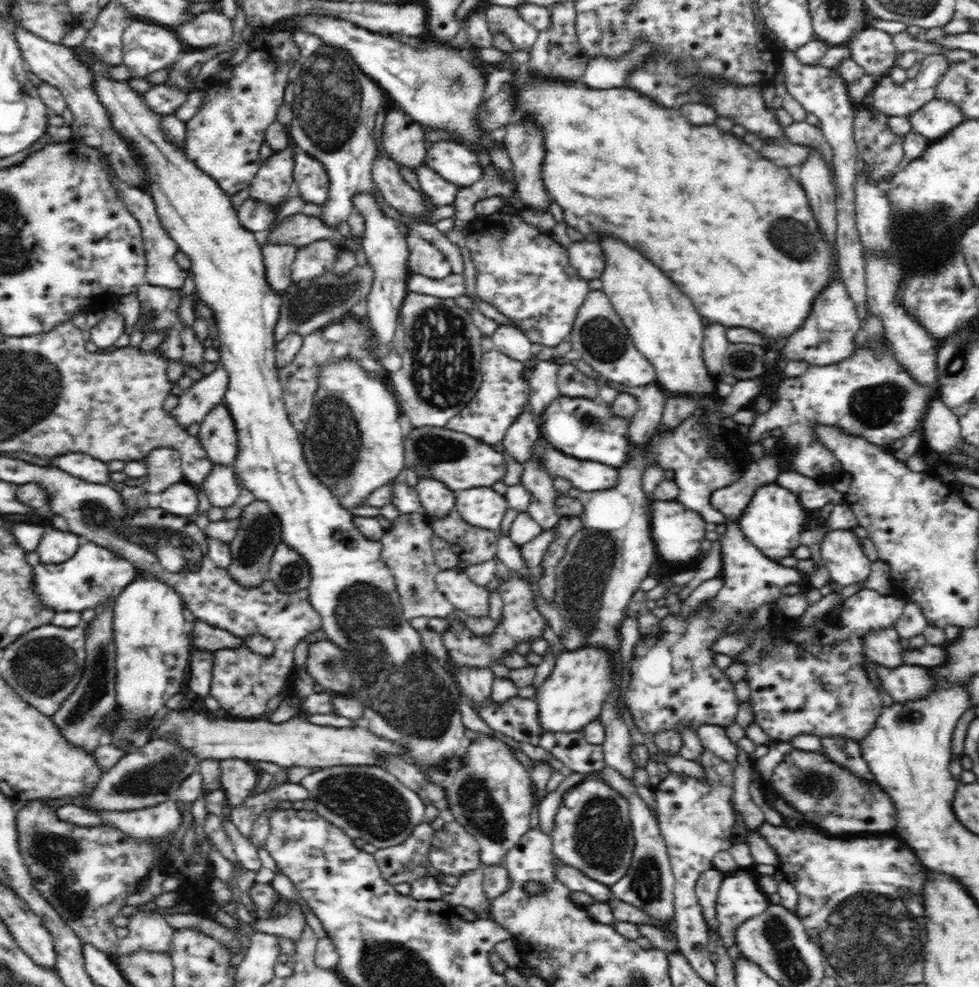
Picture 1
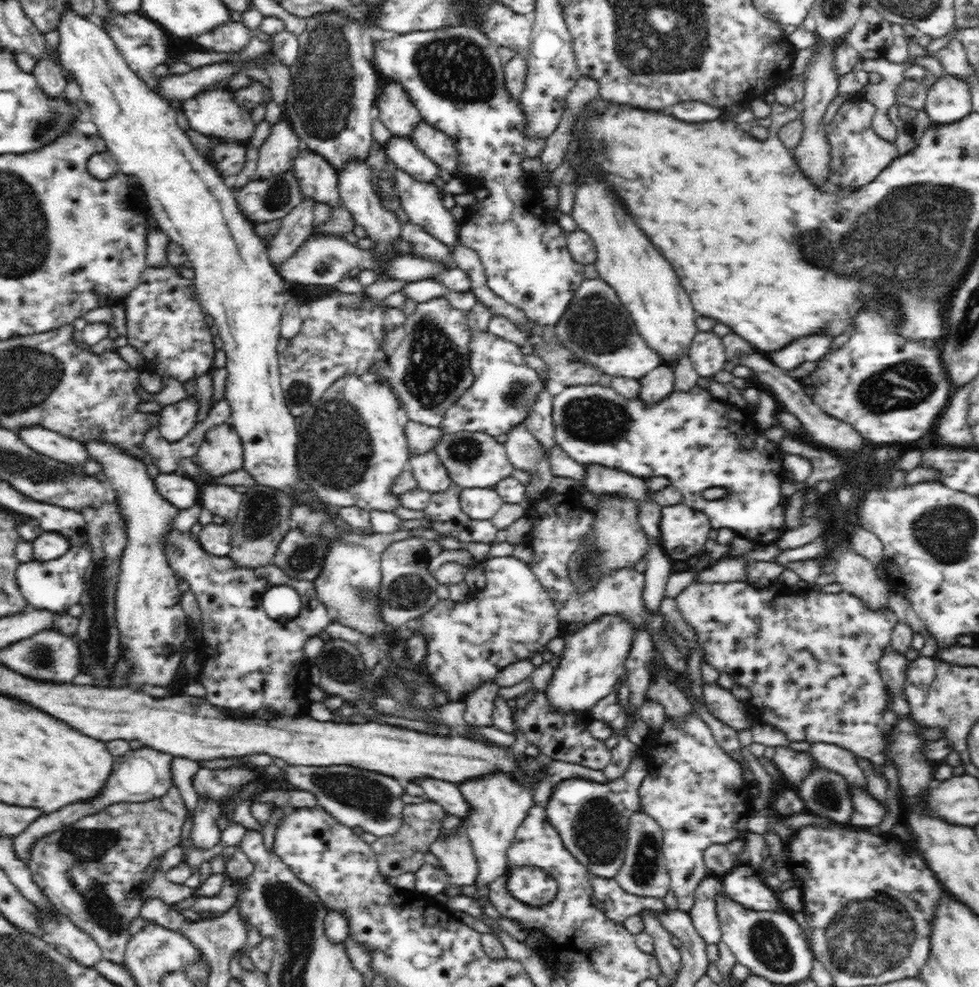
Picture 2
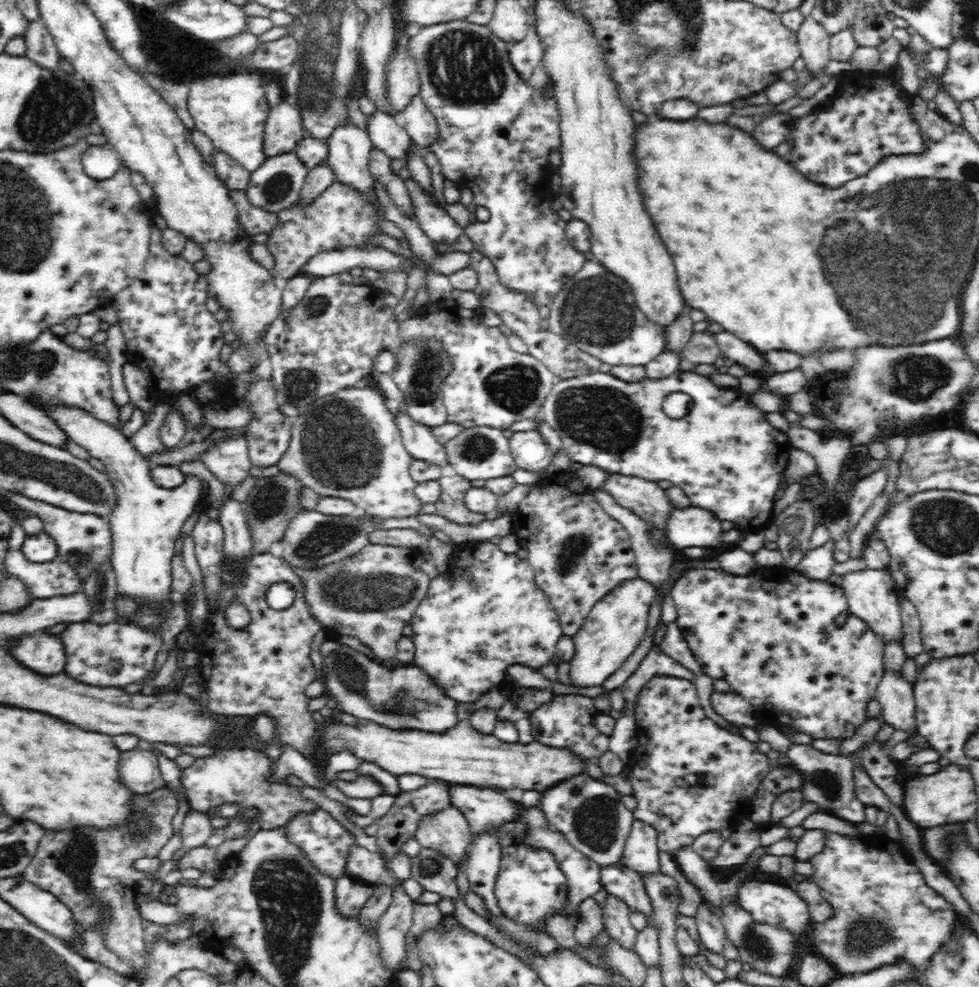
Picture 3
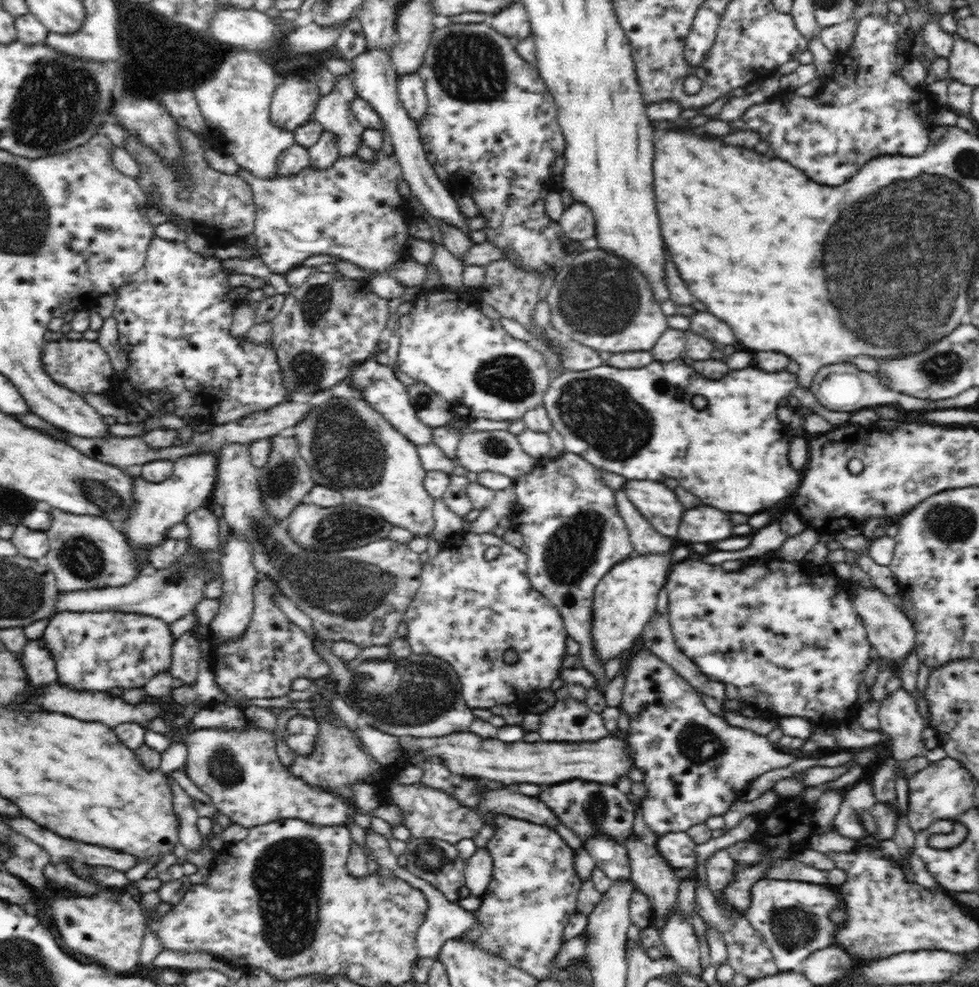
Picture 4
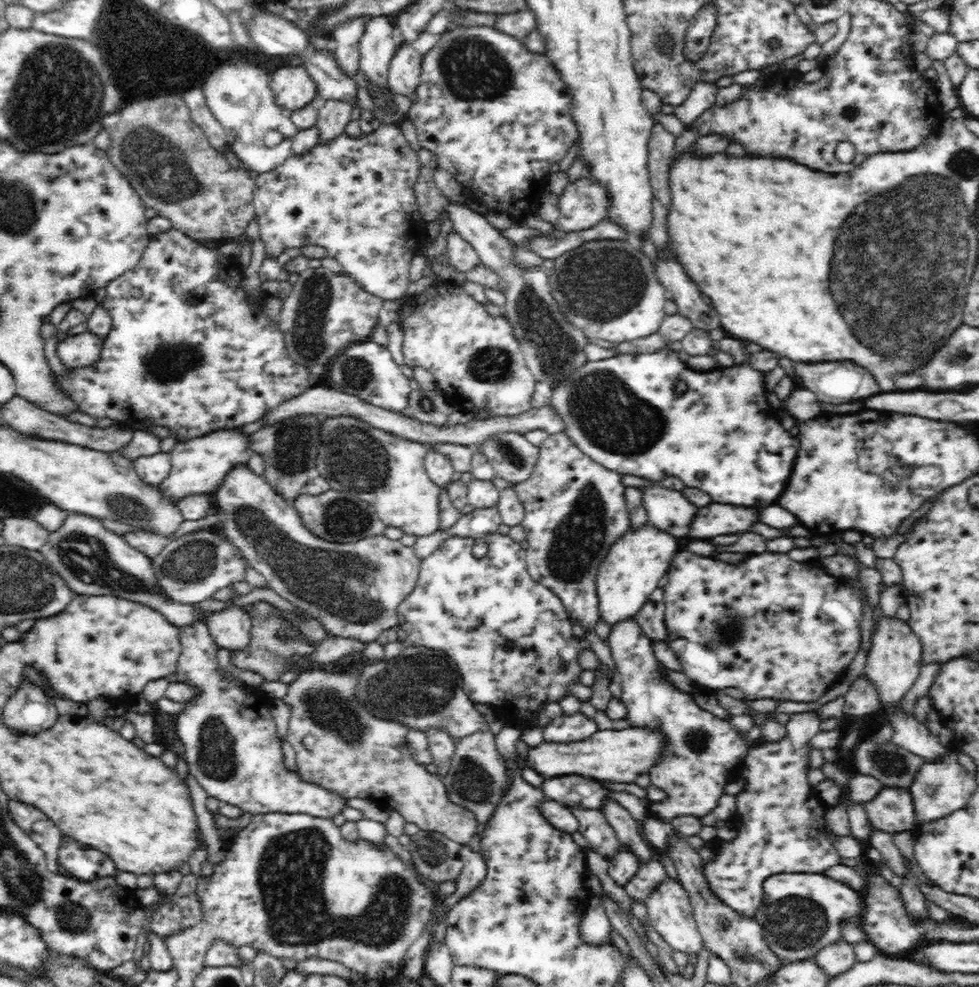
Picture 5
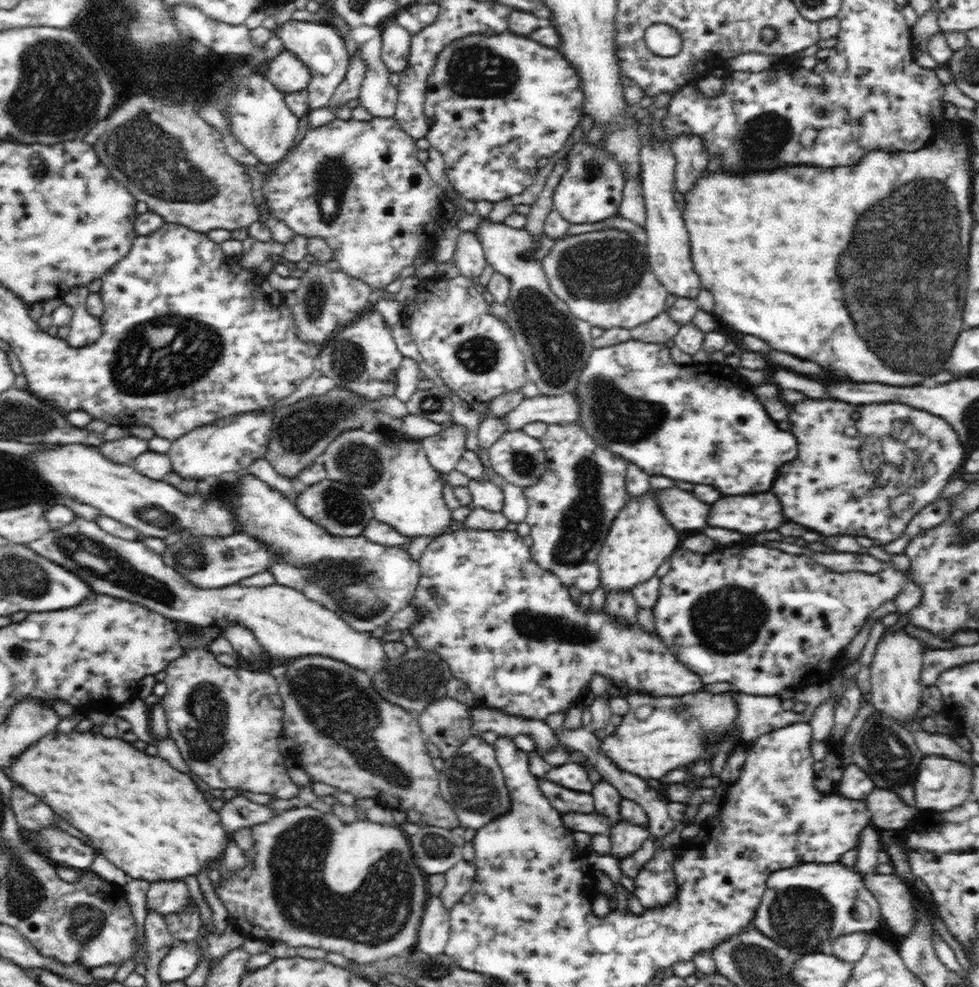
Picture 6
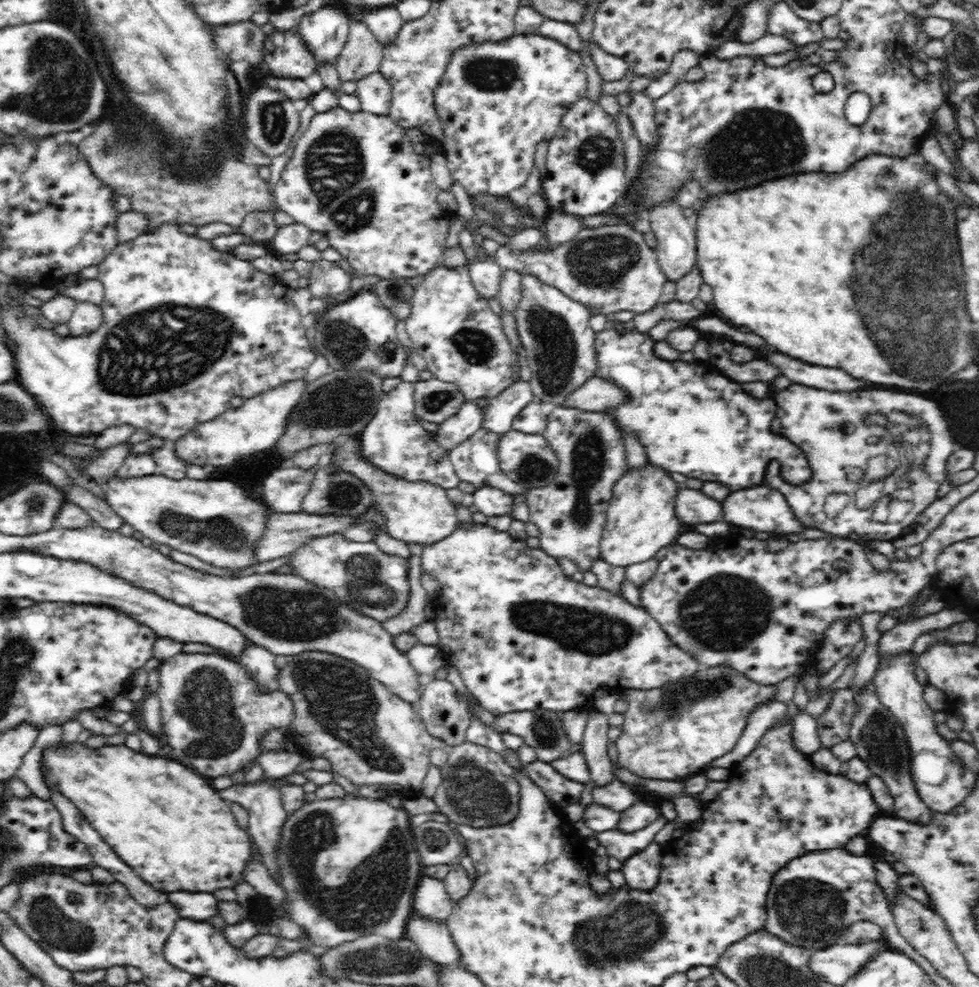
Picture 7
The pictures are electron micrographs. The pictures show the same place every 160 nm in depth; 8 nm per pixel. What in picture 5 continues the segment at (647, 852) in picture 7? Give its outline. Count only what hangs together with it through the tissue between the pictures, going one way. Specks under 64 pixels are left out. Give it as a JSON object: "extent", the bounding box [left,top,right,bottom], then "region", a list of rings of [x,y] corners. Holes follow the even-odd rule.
{"extent":[645,879,704,954],"region":[[[668,879],[659,884],[651,897],[645,902],[650,926],[673,948],[674,951],[688,954],[696,954],[704,944],[700,931],[697,929],[696,921],[692,916],[692,905],[688,893],[677,881]]]}

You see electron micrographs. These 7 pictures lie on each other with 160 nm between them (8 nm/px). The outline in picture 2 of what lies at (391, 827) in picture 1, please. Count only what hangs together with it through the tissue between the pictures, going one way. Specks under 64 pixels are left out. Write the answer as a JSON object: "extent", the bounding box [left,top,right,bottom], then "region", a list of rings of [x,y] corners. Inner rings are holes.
{"extent":[276,760,407,838],"region":[[[278,760],[276,765],[285,773],[288,782],[299,791],[316,797],[316,808],[330,813],[348,828],[362,828],[377,838],[395,835],[404,822],[403,810],[407,805],[405,788],[401,781],[379,772],[347,765],[328,767],[290,766]]]}

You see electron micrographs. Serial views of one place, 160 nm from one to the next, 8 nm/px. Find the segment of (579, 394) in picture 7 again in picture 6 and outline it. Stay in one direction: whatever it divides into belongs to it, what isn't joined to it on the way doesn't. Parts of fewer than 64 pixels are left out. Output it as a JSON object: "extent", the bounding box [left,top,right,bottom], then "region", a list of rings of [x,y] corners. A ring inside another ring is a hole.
{"extent":[500,393,578,432],"region":[[[574,393],[524,398],[515,409],[500,418],[500,423],[504,425],[504,432],[523,430],[525,424],[533,422],[574,423],[578,420],[578,401],[574,400]]]}

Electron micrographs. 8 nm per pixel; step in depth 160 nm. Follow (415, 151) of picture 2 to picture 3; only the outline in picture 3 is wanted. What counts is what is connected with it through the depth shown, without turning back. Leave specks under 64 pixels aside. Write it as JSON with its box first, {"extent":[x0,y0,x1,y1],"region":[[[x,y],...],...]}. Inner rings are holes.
{"extent":[367,111,411,164],"region":[[[377,111],[369,118],[367,133],[374,148],[384,152],[392,160],[400,160],[405,164],[411,139],[396,117],[384,111]]]}

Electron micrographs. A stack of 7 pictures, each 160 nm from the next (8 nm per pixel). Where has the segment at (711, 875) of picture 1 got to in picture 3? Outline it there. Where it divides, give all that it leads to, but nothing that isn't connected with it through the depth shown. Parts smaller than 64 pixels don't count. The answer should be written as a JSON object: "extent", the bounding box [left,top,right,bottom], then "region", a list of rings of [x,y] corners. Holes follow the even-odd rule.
{"extent":[694,901,727,954],"region":[[[702,901],[698,905],[694,920],[697,926],[697,940],[708,950],[722,954],[727,946],[726,933],[720,919],[706,902]]]}

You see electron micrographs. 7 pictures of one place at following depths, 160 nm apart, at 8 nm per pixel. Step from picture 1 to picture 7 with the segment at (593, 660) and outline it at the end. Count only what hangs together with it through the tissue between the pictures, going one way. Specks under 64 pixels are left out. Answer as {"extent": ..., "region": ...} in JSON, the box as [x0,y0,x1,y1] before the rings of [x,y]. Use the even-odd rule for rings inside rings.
{"extent":[600,461,680,570],"region":[[[648,461],[644,464],[644,468],[641,466],[640,469],[626,469],[614,485],[614,498],[609,502],[608,511],[605,513],[607,522],[600,542],[600,558],[609,566],[625,570],[628,566],[654,560],[662,548],[676,543],[680,534],[680,522],[674,512],[676,494],[678,494],[678,484],[668,476],[667,470],[658,468]]]}

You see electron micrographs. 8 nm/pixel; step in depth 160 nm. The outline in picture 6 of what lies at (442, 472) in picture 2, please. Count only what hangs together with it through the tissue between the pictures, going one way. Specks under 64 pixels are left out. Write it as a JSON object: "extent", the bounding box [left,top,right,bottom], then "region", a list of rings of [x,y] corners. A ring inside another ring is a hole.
{"extent":[319,310,403,403],"region":[[[372,310],[372,316],[364,318],[362,322],[345,326],[344,330],[333,333],[319,355],[322,360],[321,374],[332,378],[340,389],[346,389],[375,403],[383,396],[395,396],[397,372],[403,356],[394,344],[392,334],[382,320],[382,314],[377,311]]]}

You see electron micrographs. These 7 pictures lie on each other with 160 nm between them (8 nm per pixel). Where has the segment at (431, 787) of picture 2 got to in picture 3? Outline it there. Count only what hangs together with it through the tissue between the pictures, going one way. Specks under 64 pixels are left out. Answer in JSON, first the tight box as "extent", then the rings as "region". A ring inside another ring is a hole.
{"extent":[444,783,522,836],"region":[[[444,783],[450,802],[466,817],[473,836],[505,822],[518,821],[522,807],[493,788]]]}

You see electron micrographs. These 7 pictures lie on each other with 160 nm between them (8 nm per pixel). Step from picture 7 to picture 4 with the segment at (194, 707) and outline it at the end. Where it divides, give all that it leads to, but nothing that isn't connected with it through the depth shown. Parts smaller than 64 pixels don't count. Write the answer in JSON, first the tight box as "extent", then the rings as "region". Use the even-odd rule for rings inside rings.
{"extent":[169,632,353,828],"region":[[[192,632],[180,636],[172,648],[172,662],[169,672],[173,678],[180,678],[185,684],[193,684],[198,676],[198,660],[200,655],[200,641]],[[260,728],[250,732],[224,732],[224,730],[196,730],[183,738],[188,747],[187,762],[183,769],[187,777],[200,789],[210,796],[211,802],[219,813],[226,814],[232,823],[246,828],[268,824],[278,819],[299,818],[314,823],[317,826],[342,825],[348,816],[353,816],[352,807],[344,801],[320,787],[306,784],[296,778],[289,770],[285,770],[278,759],[272,733]]]}

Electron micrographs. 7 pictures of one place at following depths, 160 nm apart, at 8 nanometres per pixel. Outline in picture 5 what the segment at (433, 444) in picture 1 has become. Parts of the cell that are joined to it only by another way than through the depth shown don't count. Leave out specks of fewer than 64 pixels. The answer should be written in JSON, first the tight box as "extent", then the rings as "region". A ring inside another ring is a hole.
{"extent":[472,432,539,484],"region":[[[494,432],[472,448],[486,457],[500,478],[512,484],[529,480],[539,457],[539,448],[515,432]]]}

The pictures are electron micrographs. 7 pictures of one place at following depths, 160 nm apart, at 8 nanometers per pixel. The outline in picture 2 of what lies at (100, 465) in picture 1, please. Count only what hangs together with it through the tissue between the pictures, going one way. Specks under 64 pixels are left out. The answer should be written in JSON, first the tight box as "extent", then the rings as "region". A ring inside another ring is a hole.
{"extent":[19,427,92,467],"region":[[[24,427],[19,437],[32,450],[72,466],[82,467],[86,462],[92,460],[85,445],[81,442],[66,438],[58,432],[44,429],[44,427]]]}

